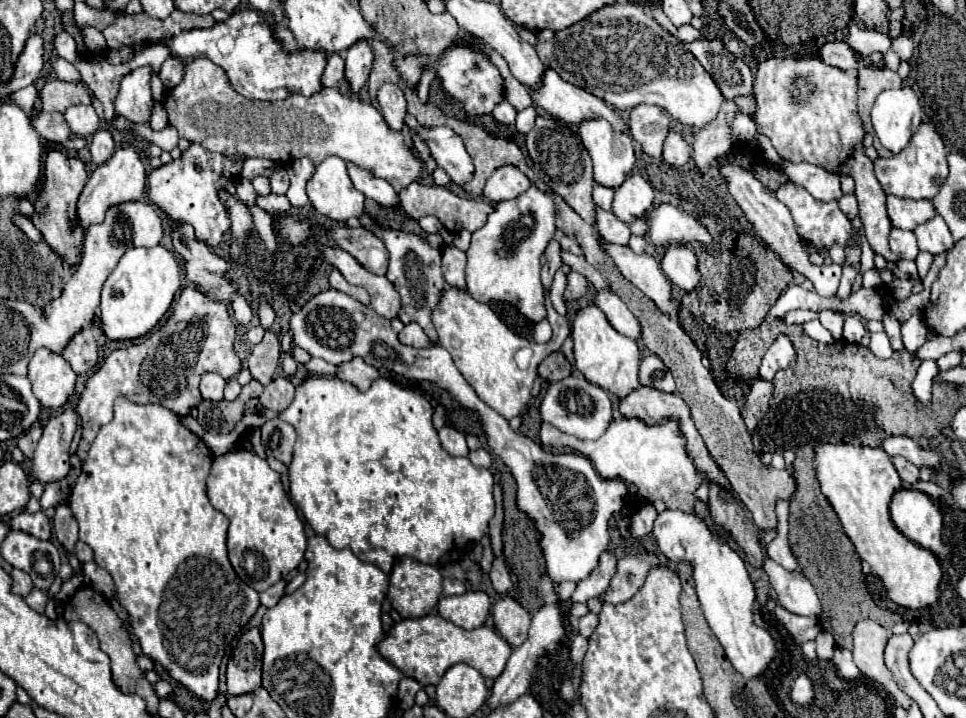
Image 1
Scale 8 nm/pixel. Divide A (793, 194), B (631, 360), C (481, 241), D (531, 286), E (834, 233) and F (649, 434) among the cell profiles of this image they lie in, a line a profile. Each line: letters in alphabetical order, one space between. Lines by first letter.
A E
B
C D
F

